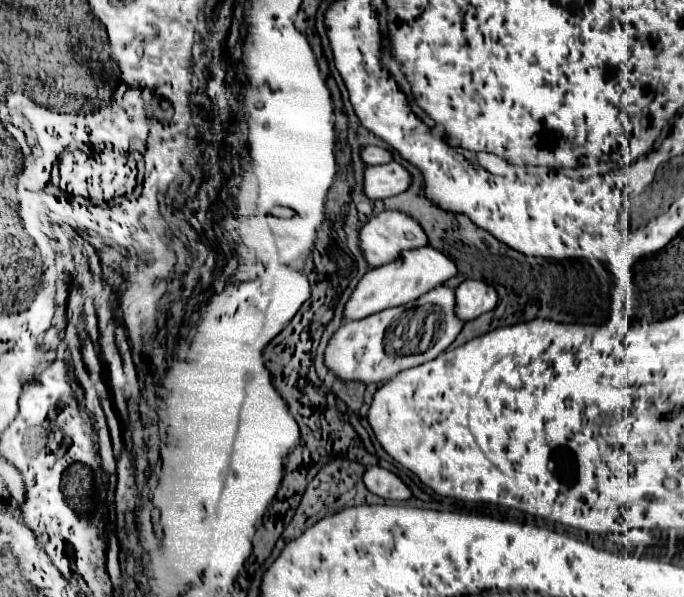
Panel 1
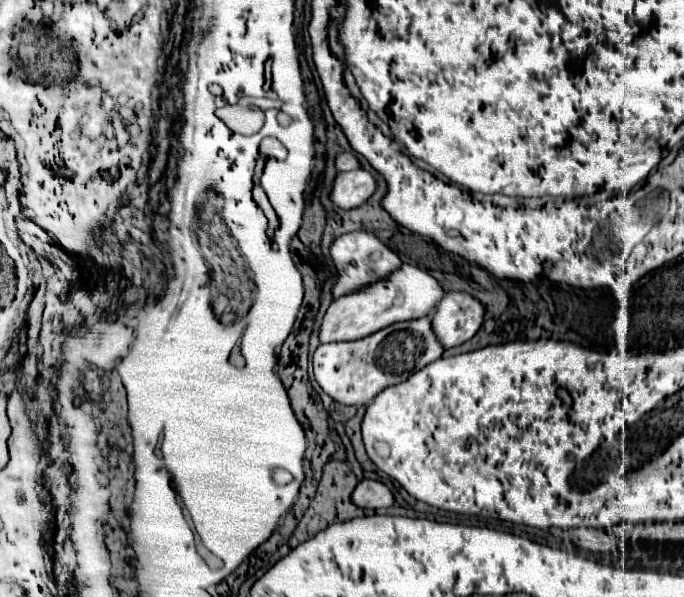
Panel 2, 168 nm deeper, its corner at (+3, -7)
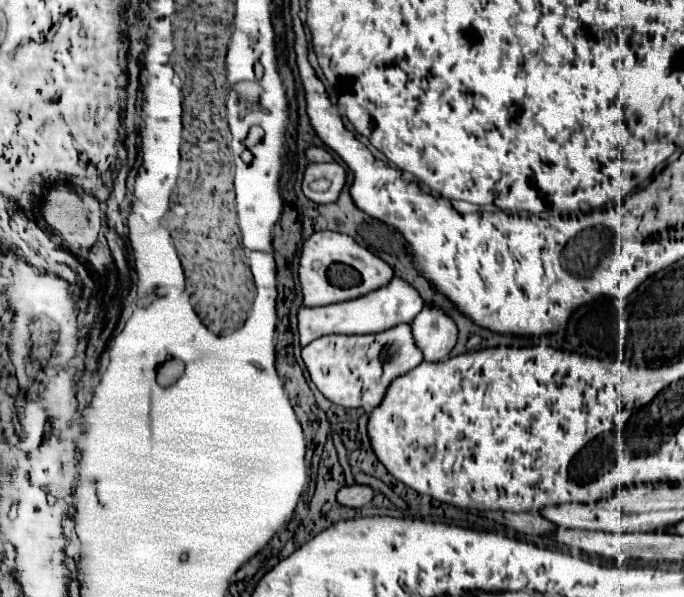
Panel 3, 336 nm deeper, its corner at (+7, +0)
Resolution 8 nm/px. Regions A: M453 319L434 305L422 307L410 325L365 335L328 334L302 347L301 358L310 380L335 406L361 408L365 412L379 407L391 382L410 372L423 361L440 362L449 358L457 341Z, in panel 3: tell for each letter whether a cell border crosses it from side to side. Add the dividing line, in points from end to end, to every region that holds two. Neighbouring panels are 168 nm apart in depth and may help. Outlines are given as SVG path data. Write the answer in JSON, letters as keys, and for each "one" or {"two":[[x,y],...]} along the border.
{"A":{"two":[[410,325],[412,342],[420,351],[423,360]]}}

